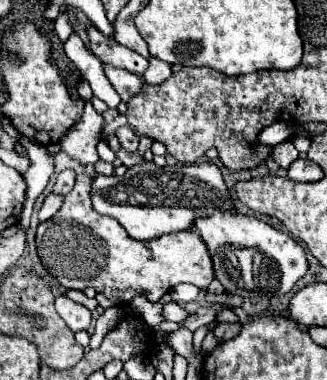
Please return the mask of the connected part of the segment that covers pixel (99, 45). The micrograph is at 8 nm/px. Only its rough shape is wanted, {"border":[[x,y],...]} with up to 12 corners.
{"border":[[87,26],[91,52],[105,64],[141,76],[143,56]]}

